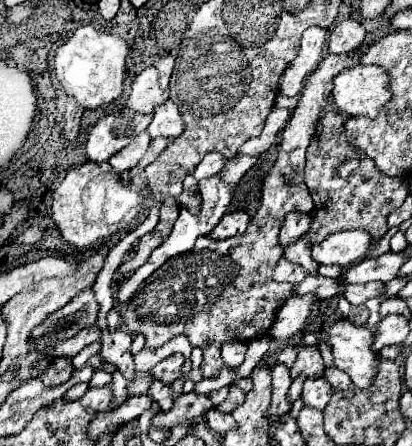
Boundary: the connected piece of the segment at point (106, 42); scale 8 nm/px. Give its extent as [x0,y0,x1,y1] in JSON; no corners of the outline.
[54,24,130,110]

